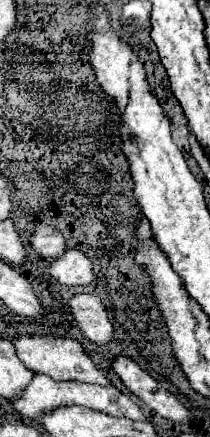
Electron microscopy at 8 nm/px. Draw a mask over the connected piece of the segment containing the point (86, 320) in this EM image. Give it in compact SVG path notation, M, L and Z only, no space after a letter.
M82 293L74 295L68 301L68 307L70 313L74 315L74 321L92 343L98 345L110 343L110 339L114 337L114 327L108 319L106 307L96 295L82 295Z

